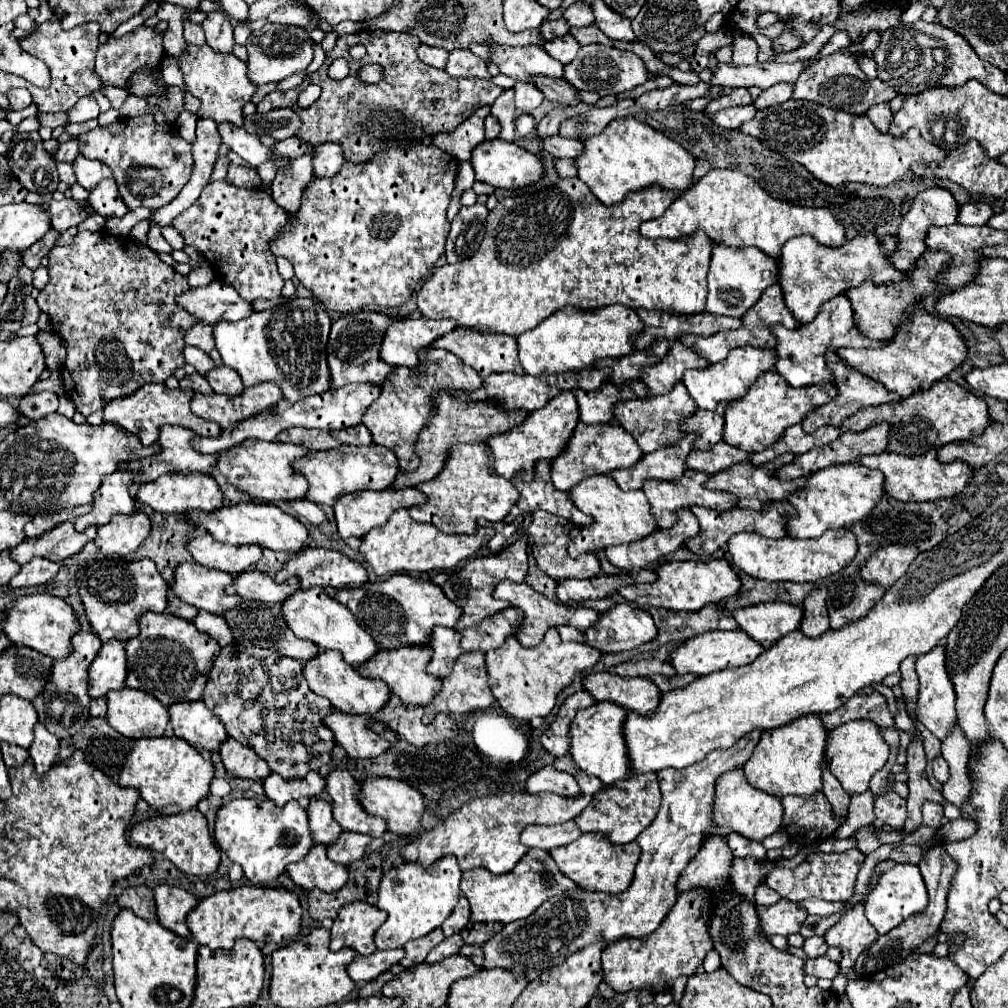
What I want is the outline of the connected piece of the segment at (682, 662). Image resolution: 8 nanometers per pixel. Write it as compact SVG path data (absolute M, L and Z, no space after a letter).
M711 630L705 634L699 634L697 638L691 638L689 642L685 642L683 646L677 648L677 652L673 652L671 656L671 664L677 670L677 674L697 674L697 676L705 676L717 670L725 670L735 668L735 666L745 666L751 664L757 656L761 656L767 648L759 646L759 642L753 642L753 638L749 638L743 630L733 630L733 632L725 632L725 630Z

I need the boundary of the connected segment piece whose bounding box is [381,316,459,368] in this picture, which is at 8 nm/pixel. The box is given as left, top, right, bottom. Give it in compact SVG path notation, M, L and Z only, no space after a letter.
M423 316L397 320L383 338L381 358L393 366L417 368L419 352L455 328L459 326L453 320L429 320Z

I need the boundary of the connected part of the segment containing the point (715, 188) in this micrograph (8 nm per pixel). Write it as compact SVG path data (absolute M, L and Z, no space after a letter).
M711 170L699 182L693 184L681 198L677 198L663 216L641 224L641 236L649 240L657 238L683 238L703 230L713 244L725 244L729 248L759 248L761 252L779 258L781 246L801 234L813 236L817 242L837 248L845 244L845 230L833 218L829 208L803 208L771 198L753 178L737 170Z

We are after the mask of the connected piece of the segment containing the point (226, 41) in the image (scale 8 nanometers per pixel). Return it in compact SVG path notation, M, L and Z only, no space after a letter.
M211 12L203 22L203 30L207 36L207 46L221 52L231 54L235 40L233 40L233 26L223 12Z

